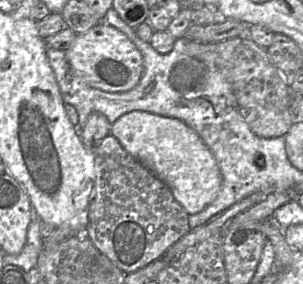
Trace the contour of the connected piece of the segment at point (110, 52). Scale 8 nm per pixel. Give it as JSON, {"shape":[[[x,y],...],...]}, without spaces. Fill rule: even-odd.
{"shape":[[[102,21],[77,34],[66,57],[73,72],[88,85],[105,92],[127,92],[135,88],[143,75],[143,56],[127,35]]]}

